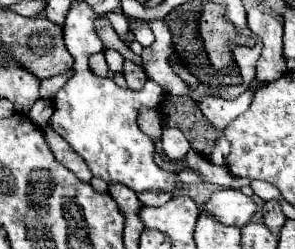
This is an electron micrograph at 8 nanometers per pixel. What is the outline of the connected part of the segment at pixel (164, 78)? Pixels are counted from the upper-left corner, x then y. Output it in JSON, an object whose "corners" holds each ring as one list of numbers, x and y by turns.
{"corners":[[162,19,156,21,148,21,152,33,154,33,154,43,150,47,144,47,142,51,142,63,144,63,144,73,148,79,156,81,164,93,168,95,190,95,188,85,184,85,184,81,172,71,168,57,172,53,172,43,170,43,170,31,168,25]]}

